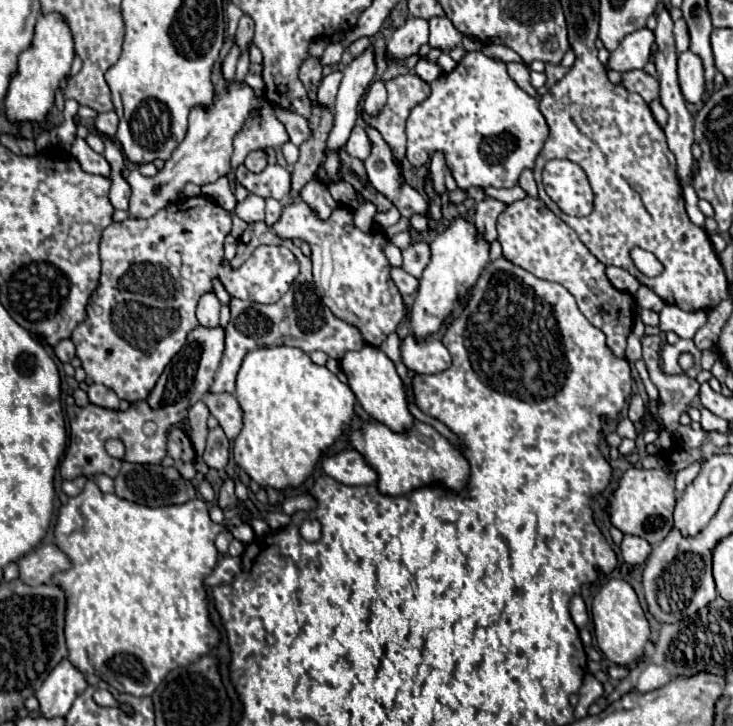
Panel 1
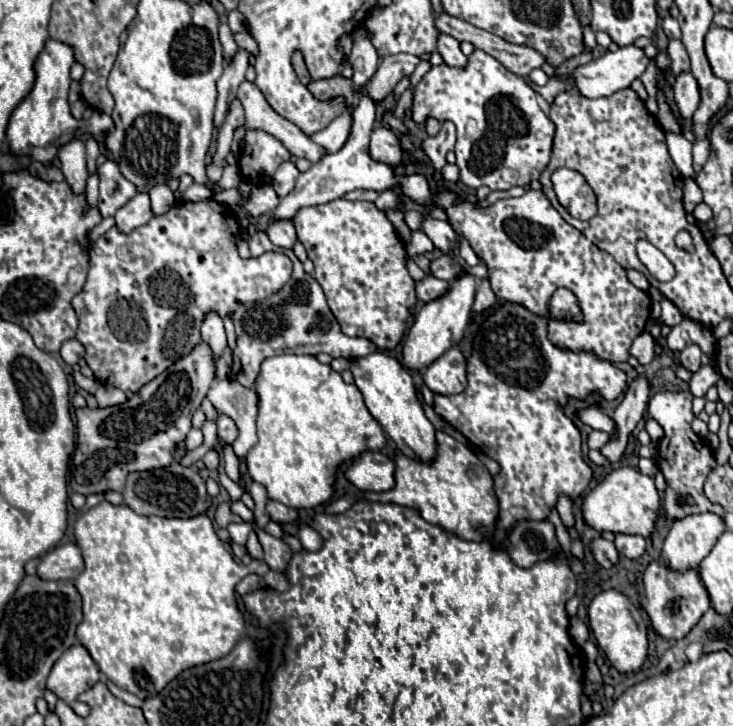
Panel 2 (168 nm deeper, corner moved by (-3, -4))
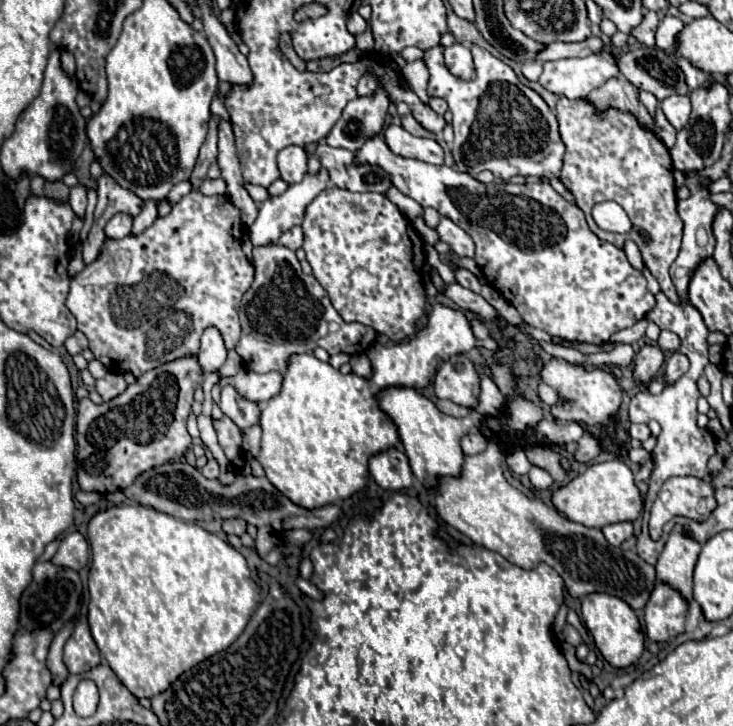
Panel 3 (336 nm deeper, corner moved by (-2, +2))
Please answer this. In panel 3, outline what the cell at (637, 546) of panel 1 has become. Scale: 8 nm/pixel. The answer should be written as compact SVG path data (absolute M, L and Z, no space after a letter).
M625 521L625 523L611 523L611 525L603 527L601 531L603 531L605 539L607 539L611 545L619 547L625 539L629 539L629 537L633 535L633 525L627 523L627 521Z

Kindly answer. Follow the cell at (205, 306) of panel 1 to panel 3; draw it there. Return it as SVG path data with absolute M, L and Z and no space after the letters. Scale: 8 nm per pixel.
M215 327L205 329L203 337L201 337L201 349L197 353L197 361L203 369L203 373L213 373L219 371L221 365L225 363L227 357L227 349L223 345L223 337Z

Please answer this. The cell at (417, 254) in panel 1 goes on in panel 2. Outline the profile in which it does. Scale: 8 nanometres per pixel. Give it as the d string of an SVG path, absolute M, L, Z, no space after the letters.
M442 255L442 257L430 261L430 275L444 279L444 281L452 281L462 271L464 271L464 263L458 261L458 265L456 265L450 255Z

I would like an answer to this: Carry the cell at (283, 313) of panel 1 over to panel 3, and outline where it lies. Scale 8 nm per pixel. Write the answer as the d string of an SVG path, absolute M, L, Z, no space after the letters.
M267 245L253 249L255 259L255 279L247 293L243 295L239 321L241 321L241 339L235 351L243 357L247 369L255 373L267 371L285 371L289 365L289 345L305 343L307 353L315 347L323 347L329 355L335 353L363 353L375 341L377 333L361 323L345 323L341 315L333 309L327 291L317 283L315 277L301 271L295 251L285 249L283 245Z

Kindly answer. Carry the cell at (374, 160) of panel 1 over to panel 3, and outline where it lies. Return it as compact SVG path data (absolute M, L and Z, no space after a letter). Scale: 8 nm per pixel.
M441 217L437 233L439 233L441 241L445 241L451 247L451 251L457 253L459 257L473 257L475 255L473 239L459 225L455 225L449 217Z

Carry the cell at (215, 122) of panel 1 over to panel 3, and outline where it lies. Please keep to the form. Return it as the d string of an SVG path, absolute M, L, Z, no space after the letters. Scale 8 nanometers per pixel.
M115 215L107 225L105 225L105 235L107 239L121 239L121 237L127 237L131 233L131 223L133 219L129 215Z

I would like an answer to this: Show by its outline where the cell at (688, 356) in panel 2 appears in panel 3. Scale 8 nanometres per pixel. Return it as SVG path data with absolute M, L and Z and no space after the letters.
M675 351L667 359L667 365L665 365L665 383L669 383L669 385L675 383L687 369L689 369L689 359L683 353Z

